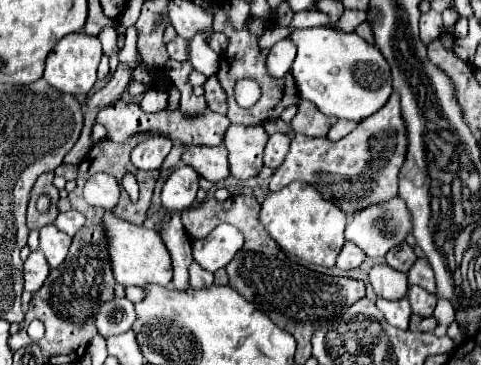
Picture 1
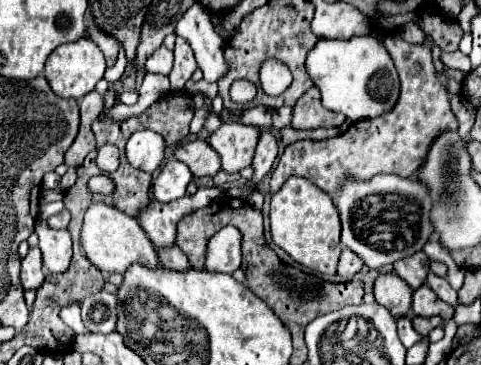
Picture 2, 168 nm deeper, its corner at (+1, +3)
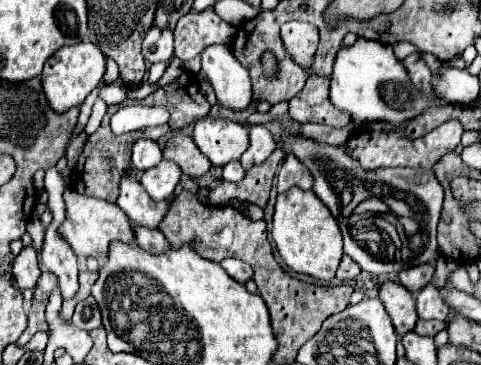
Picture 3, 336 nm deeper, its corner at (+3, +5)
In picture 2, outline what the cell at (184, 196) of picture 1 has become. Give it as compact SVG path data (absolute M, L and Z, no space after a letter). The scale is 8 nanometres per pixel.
M172 158L162 166L158 178L154 180L154 198L158 202L178 200L186 194L186 186L190 184L190 180L192 180L190 168L184 162Z

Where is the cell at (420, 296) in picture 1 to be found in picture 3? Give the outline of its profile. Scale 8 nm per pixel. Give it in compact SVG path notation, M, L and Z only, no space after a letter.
M428 284L418 292L416 296L416 310L422 320L446 320L448 318L448 304L440 298L440 292L436 286Z

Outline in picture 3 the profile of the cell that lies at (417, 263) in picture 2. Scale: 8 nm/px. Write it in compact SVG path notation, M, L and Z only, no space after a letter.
M422 264L418 268L402 270L400 272L400 282L410 292L418 292L432 280L432 276L434 276L434 266L432 264Z

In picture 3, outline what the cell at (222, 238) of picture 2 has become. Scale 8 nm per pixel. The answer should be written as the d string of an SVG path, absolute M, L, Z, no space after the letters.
M226 258L226 260L220 262L220 264L222 264L222 268L224 268L236 282L240 282L240 284L246 284L246 282L252 278L252 274L254 274L254 270L252 270L250 264L246 264L246 262L242 262L242 260L236 260L236 258Z

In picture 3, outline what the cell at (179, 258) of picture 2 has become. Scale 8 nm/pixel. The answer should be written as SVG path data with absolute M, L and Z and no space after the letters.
M134 224L132 228L134 228L134 240L136 240L136 244L140 248L144 248L146 252L158 254L158 252L164 252L166 248L170 248L168 240L162 236L160 230L156 230L156 228L150 230L150 228L140 226L140 224Z

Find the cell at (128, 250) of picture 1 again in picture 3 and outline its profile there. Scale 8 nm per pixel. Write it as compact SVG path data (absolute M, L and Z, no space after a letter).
M70 186L64 192L64 202L66 202L66 220L58 228L58 234L70 244L70 248L74 250L76 256L82 256L82 258L94 256L98 260L104 260L110 240L122 240L126 244L134 242L130 220L116 204L110 204L110 202L94 198L94 196L78 194Z

